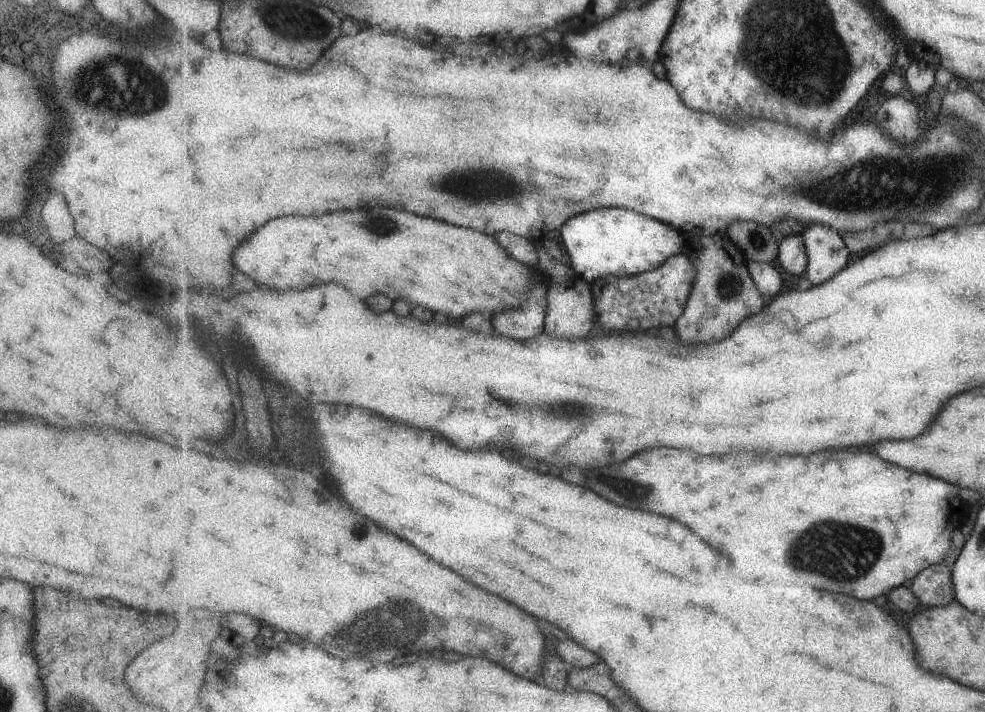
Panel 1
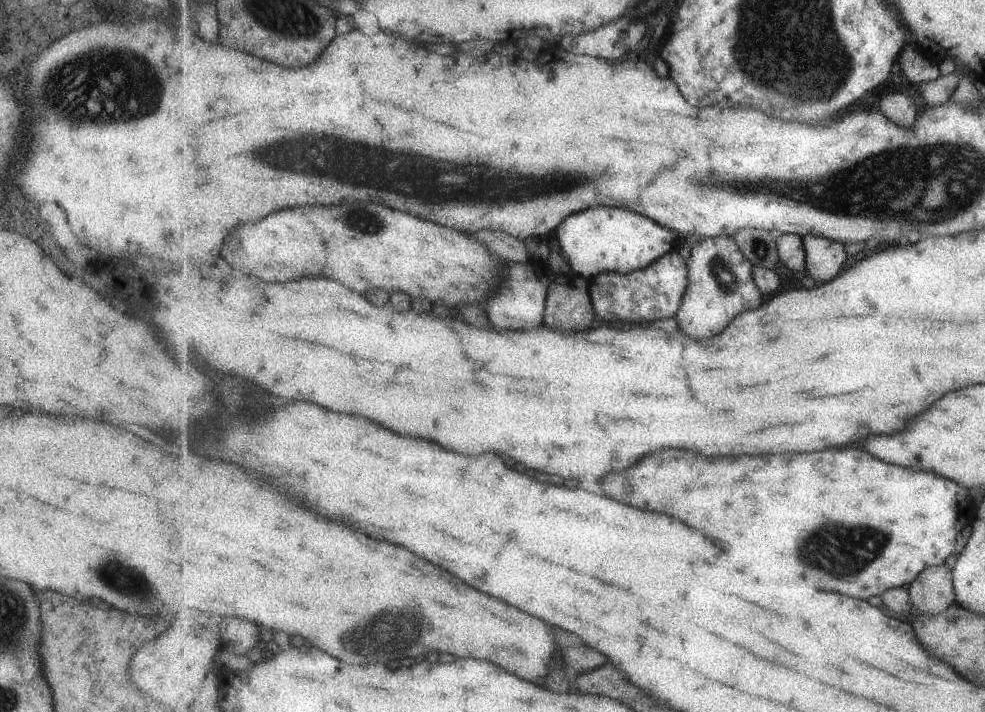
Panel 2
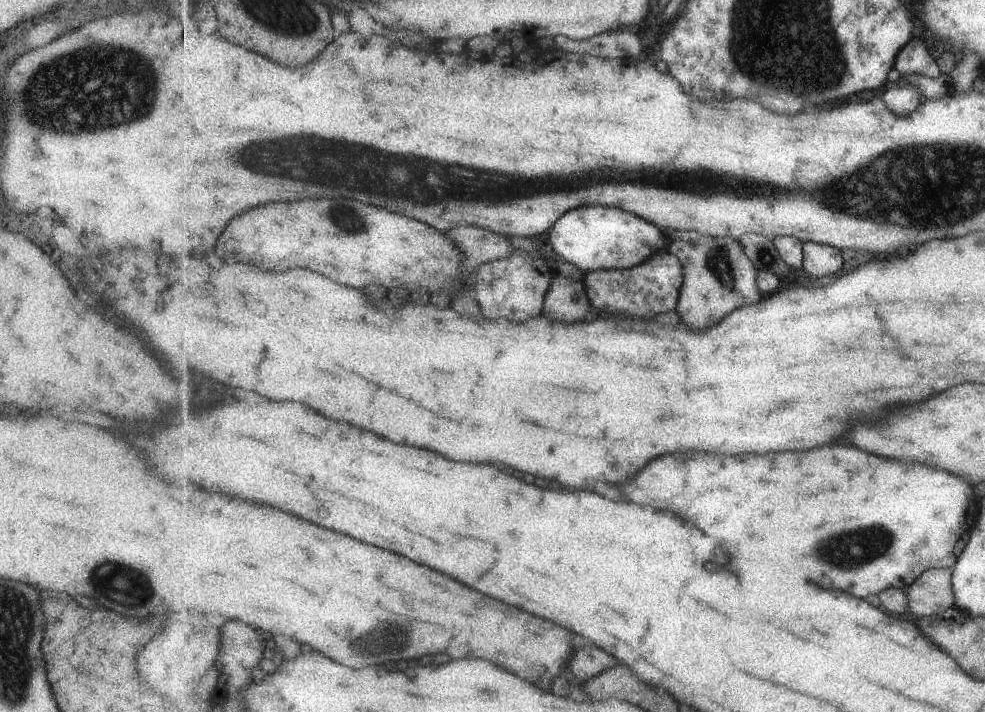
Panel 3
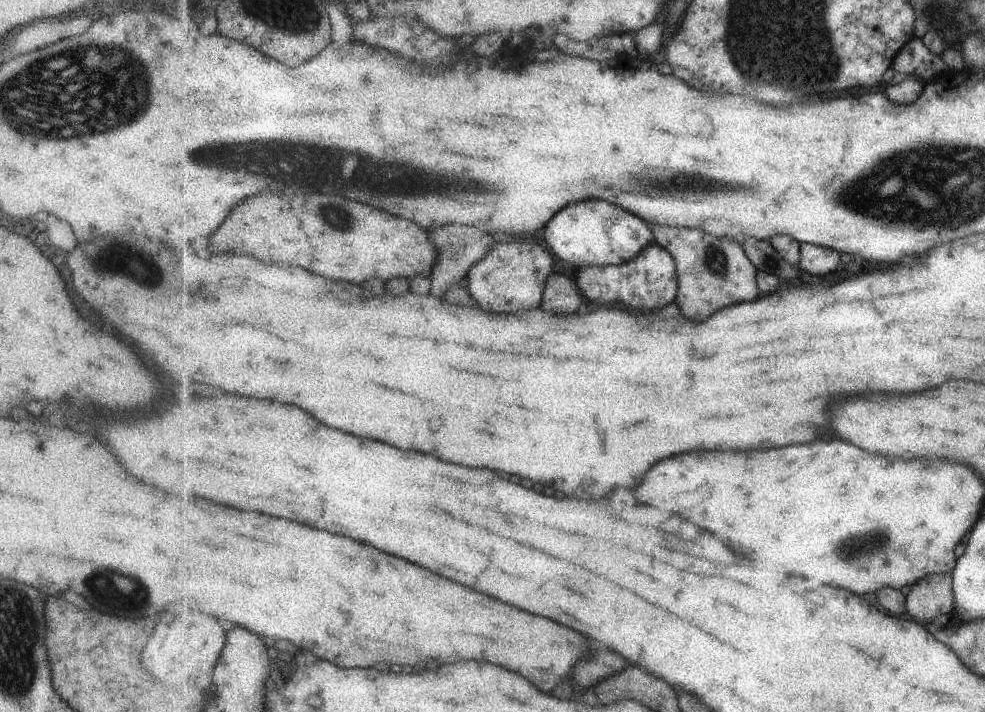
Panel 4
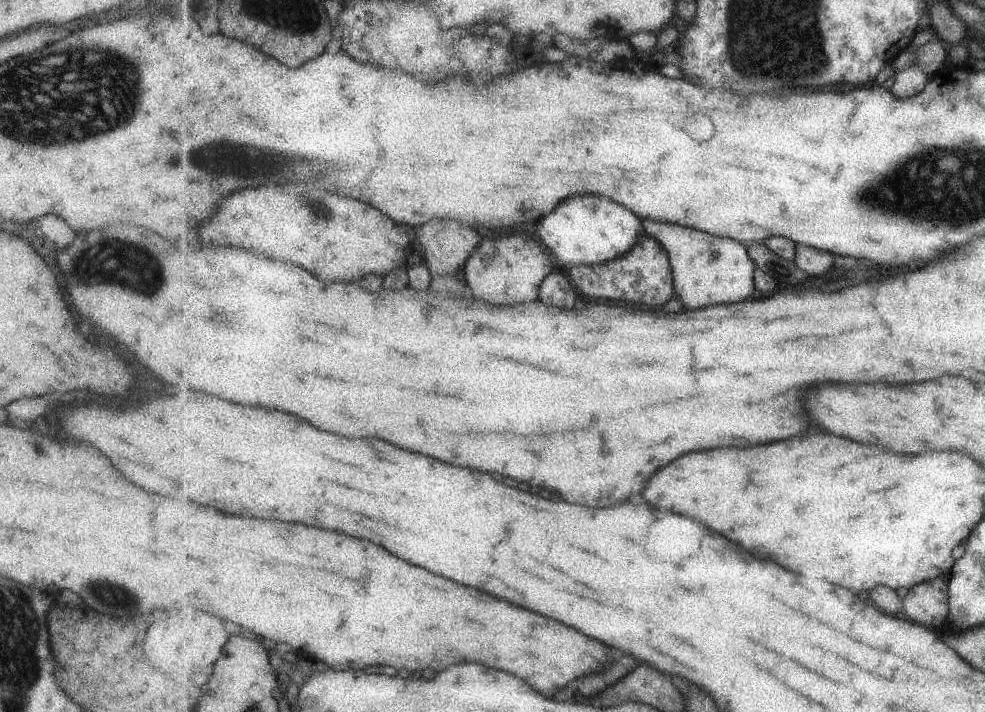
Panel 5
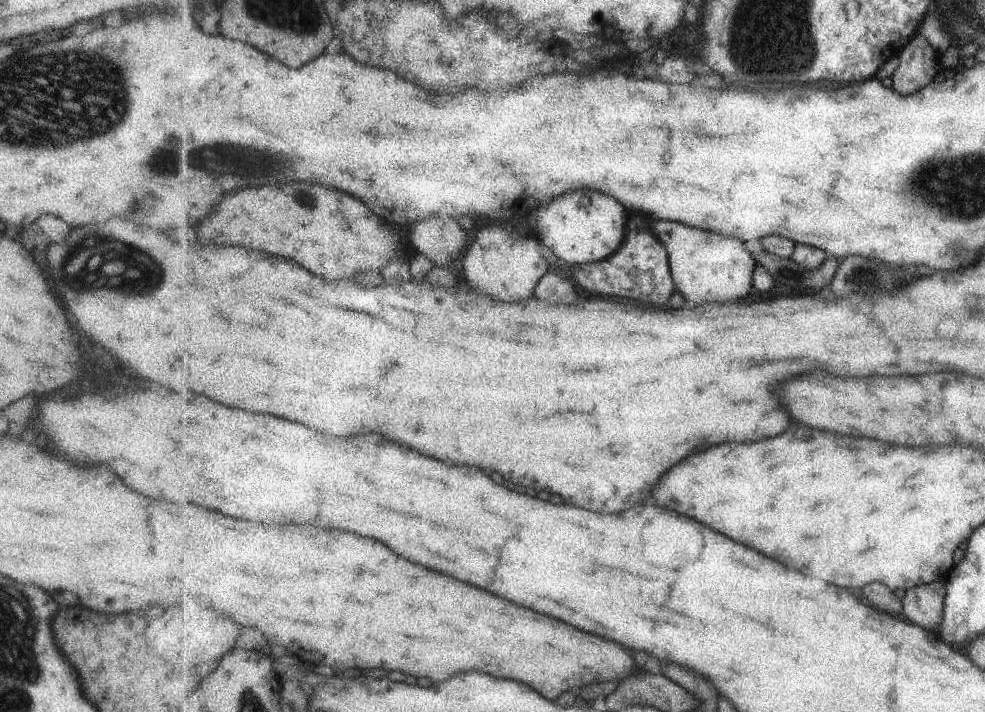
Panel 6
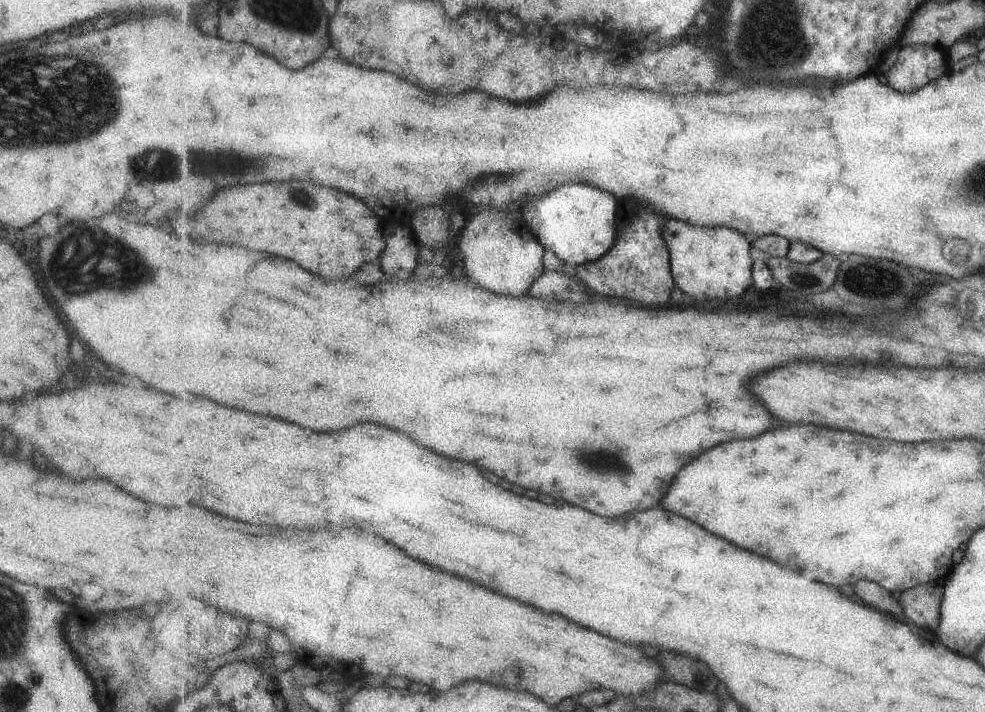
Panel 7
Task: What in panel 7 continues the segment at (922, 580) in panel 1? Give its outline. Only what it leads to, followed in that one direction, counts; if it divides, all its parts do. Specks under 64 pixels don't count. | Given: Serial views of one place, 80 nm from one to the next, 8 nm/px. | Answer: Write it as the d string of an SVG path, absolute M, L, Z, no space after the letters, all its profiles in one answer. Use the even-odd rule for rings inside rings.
M942 581L925 583L904 591L899 602L906 616L923 630L936 633L942 615L944 585Z

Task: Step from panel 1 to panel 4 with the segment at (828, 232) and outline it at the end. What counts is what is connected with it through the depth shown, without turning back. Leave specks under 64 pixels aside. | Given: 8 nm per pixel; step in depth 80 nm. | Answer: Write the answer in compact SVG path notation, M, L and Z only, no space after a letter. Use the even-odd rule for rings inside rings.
M802 243L800 268L815 276L827 276L837 272L841 265L841 254L838 250L811 243Z

